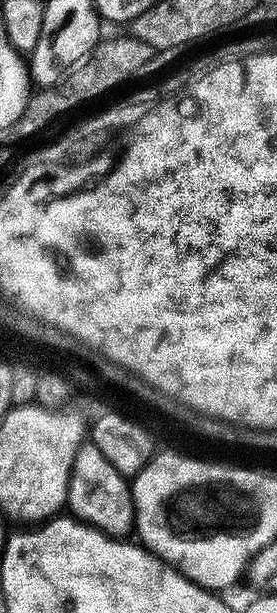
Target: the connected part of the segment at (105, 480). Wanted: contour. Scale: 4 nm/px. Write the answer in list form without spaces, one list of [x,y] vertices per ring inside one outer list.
[[[85,442],[77,450],[71,467],[71,477],[67,483],[67,502],[72,517],[104,532],[106,536],[126,537],[127,531],[135,528],[135,501],[131,498],[131,488],[124,476],[105,459],[105,454],[97,446]]]

